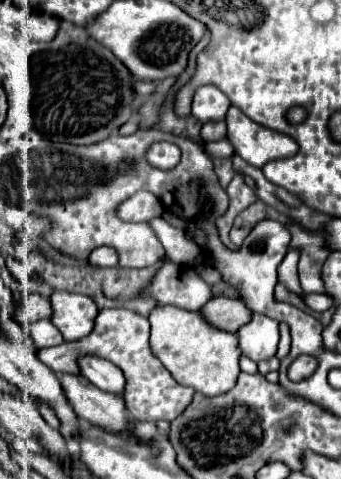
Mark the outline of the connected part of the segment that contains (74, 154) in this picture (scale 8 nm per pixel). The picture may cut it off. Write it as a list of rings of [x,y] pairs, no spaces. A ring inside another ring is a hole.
[[[139,129],[129,137],[111,135],[95,145],[77,147],[69,143],[35,141],[27,155],[21,155],[19,195],[21,207],[27,215],[43,217],[49,221],[47,231],[41,235],[51,247],[75,259],[87,259],[87,255],[99,247],[109,245],[119,253],[121,267],[143,269],[155,265],[165,249],[147,223],[125,223],[115,215],[115,207],[137,191],[149,191],[161,197],[165,207],[175,207],[175,213],[191,219],[199,213],[199,199],[189,191],[189,179],[203,179],[203,195],[215,207],[215,215],[227,211],[227,193],[221,189],[213,171],[213,161],[193,141],[163,133],[159,129]],[[155,141],[171,141],[181,149],[181,161],[177,167],[163,171],[151,167],[143,153]]]

